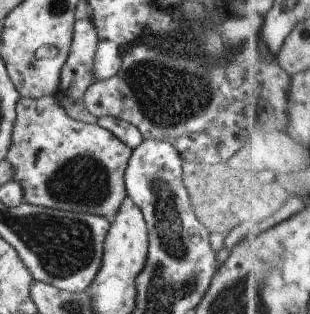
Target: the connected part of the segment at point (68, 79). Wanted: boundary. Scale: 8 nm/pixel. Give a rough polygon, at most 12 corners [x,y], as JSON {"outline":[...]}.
{"outline":[[76,21],[58,93],[83,102],[96,82],[92,65],[98,31]]}

